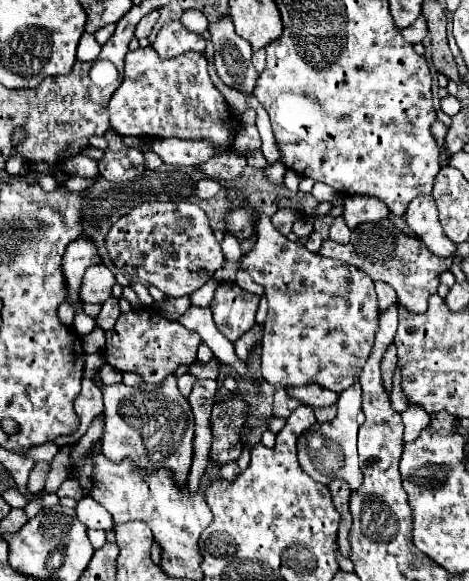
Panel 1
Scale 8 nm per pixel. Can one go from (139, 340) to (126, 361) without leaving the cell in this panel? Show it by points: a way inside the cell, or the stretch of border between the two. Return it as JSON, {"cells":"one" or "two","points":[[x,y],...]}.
{"cells":"one","points":[[127,346]]}

